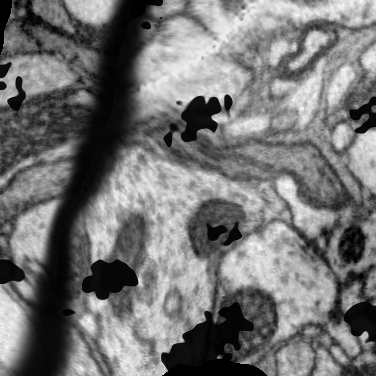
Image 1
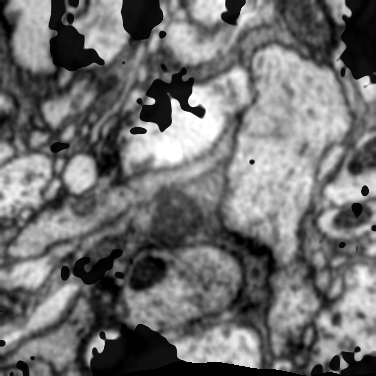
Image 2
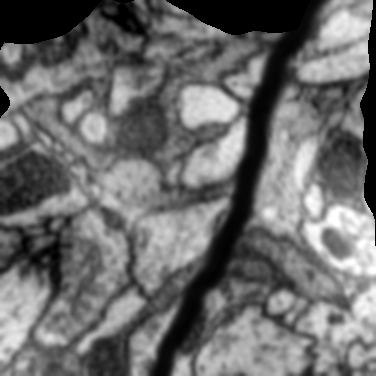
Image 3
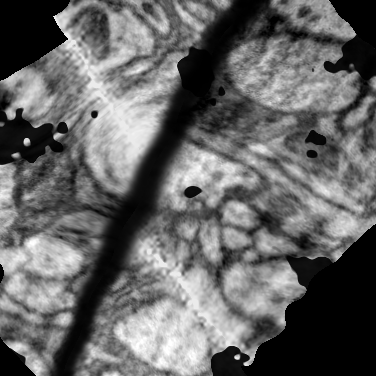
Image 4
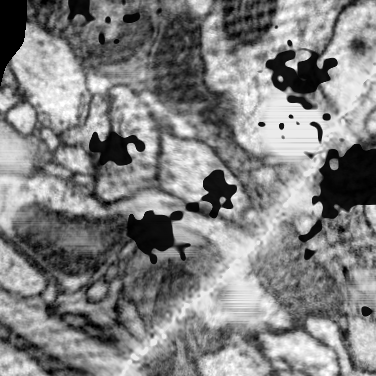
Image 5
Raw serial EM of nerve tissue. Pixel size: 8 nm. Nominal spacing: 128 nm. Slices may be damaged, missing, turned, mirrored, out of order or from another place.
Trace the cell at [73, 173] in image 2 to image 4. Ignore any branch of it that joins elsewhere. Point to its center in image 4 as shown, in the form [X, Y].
[236, 210]

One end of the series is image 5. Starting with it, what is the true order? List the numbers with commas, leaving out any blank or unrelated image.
5, 3, 1, 4, 2

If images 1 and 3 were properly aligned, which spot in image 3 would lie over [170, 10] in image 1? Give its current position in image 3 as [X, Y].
[228, 85]

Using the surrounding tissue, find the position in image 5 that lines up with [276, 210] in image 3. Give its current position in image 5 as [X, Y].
[344, 232]

